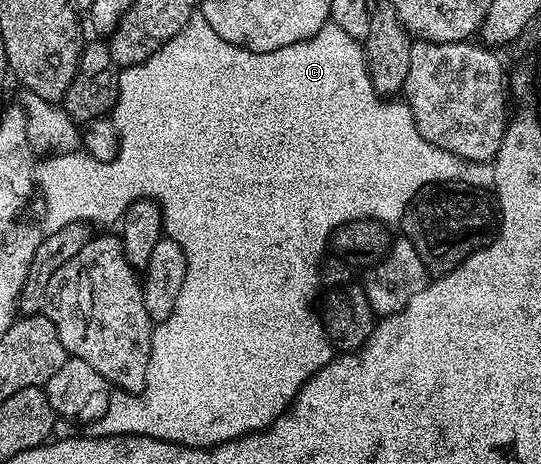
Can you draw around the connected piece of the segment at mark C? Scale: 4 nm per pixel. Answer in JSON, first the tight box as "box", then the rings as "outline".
{"box":[33,16,495,448],"outline":[[[200,16],[188,22],[183,28],[183,32],[179,32],[179,36],[175,36],[171,40],[167,40],[167,44],[163,44],[161,50],[156,50],[150,58],[143,60],[143,64],[135,64],[134,66],[124,67],[117,75],[117,103],[112,108],[111,117],[115,128],[119,132],[119,152],[109,162],[103,160],[95,160],[90,154],[84,152],[74,152],[71,154],[55,154],[45,156],[34,165],[33,180],[39,194],[45,197],[45,215],[42,216],[39,226],[45,234],[54,234],[59,232],[61,228],[67,228],[74,224],[92,224],[97,228],[109,228],[109,225],[120,223],[121,217],[127,212],[127,208],[131,204],[135,204],[140,198],[152,198],[158,206],[161,207],[161,215],[163,216],[163,224],[165,225],[164,233],[168,237],[173,238],[176,244],[179,244],[186,254],[186,278],[183,280],[183,286],[179,288],[178,299],[175,300],[173,311],[167,320],[156,323],[153,327],[153,339],[151,340],[151,360],[147,364],[147,380],[145,387],[140,394],[129,394],[126,390],[117,390],[110,393],[109,403],[103,412],[103,416],[92,423],[91,430],[94,435],[111,438],[122,434],[138,434],[139,436],[147,436],[148,438],[158,438],[164,442],[174,442],[180,446],[199,446],[208,448],[210,446],[218,446],[224,442],[233,442],[237,438],[242,438],[248,434],[256,434],[259,430],[266,430],[280,414],[285,413],[293,404],[293,399],[300,393],[305,381],[311,376],[315,376],[315,372],[319,372],[329,363],[335,356],[335,347],[329,340],[329,333],[325,331],[325,323],[321,321],[318,311],[315,309],[315,303],[318,301],[317,289],[322,289],[321,271],[323,269],[323,259],[327,254],[327,247],[330,245],[333,232],[348,222],[358,222],[359,220],[375,220],[376,222],[384,222],[386,224],[400,223],[401,218],[405,215],[405,209],[408,208],[410,200],[417,195],[426,186],[434,184],[456,184],[462,182],[468,186],[480,186],[482,188],[492,187],[495,180],[495,168],[493,162],[469,162],[465,158],[455,156],[451,152],[447,152],[443,148],[439,148],[435,144],[428,142],[419,132],[419,128],[413,119],[413,113],[410,112],[408,105],[401,100],[390,100],[388,97],[377,93],[377,89],[371,82],[369,69],[365,63],[365,52],[362,43],[358,39],[347,36],[347,32],[343,32],[343,28],[339,28],[334,22],[326,22],[323,28],[319,28],[319,32],[315,32],[315,36],[311,36],[307,40],[299,40],[299,44],[287,44],[287,48],[279,48],[275,52],[251,52],[239,48],[235,44],[227,44],[227,40],[223,40],[223,36],[219,36],[219,32],[215,32],[215,28],[211,28],[211,24],[207,24],[207,20]]]}

